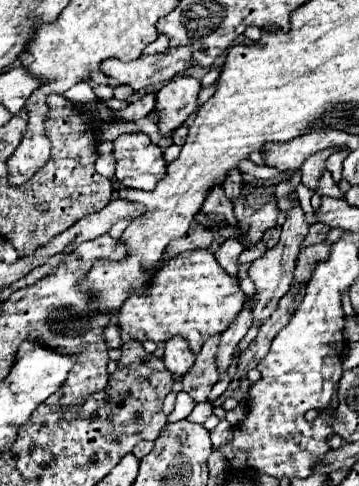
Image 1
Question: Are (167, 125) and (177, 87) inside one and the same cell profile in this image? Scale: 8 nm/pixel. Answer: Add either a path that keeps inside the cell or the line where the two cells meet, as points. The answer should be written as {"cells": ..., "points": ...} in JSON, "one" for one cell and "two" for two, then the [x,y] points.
{"cells":"one","points":[[175,101]]}

